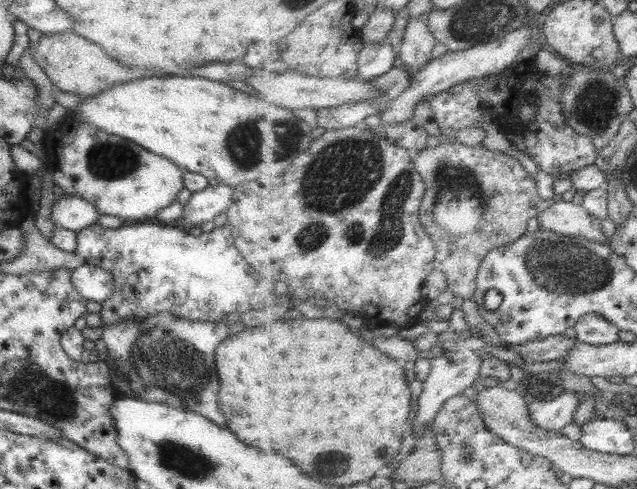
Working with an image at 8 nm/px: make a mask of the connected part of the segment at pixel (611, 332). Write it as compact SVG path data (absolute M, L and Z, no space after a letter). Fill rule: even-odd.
M586 314L574 327L578 340L592 345L614 344L621 330L601 314Z

